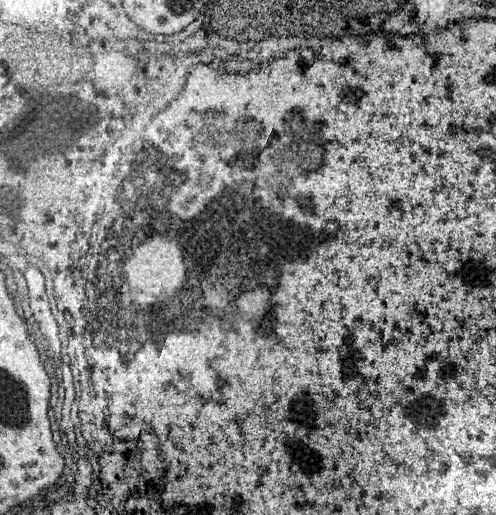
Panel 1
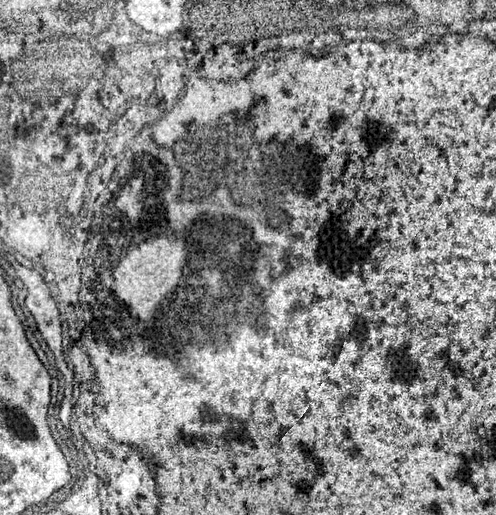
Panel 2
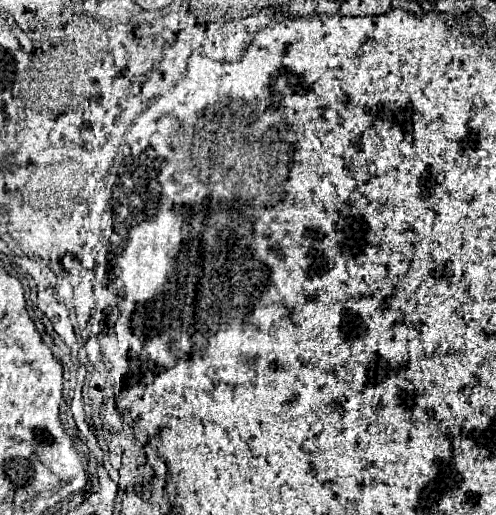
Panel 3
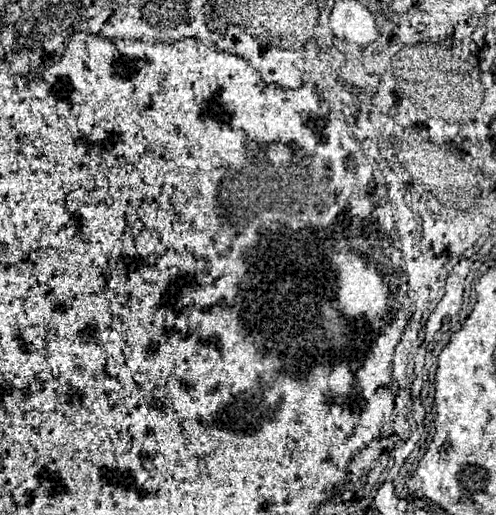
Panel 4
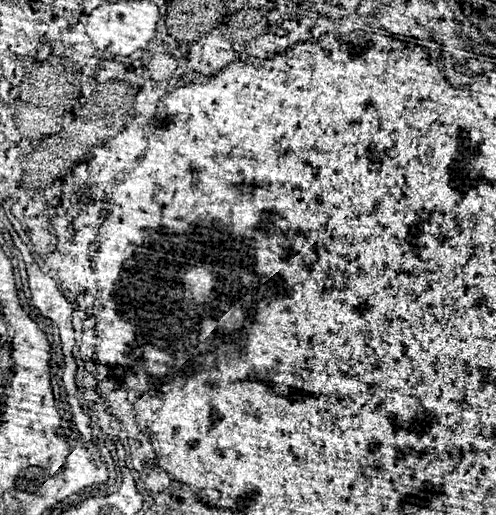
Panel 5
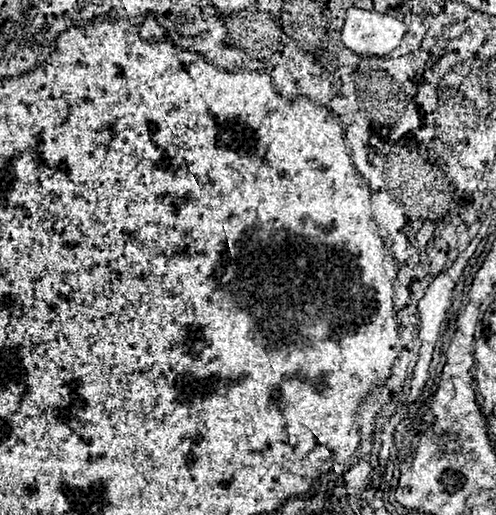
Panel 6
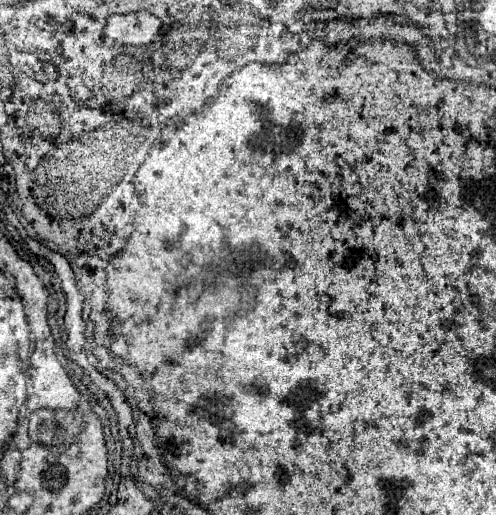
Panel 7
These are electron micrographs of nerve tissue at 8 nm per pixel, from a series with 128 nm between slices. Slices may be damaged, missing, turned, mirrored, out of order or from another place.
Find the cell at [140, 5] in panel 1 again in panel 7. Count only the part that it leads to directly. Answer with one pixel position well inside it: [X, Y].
[140, 29]

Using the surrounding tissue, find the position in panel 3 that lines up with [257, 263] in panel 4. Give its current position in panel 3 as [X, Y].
[240, 238]

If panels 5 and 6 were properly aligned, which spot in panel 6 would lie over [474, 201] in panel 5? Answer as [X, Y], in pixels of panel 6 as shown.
[24, 201]

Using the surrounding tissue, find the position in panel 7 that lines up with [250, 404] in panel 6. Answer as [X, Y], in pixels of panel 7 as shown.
[240, 412]

